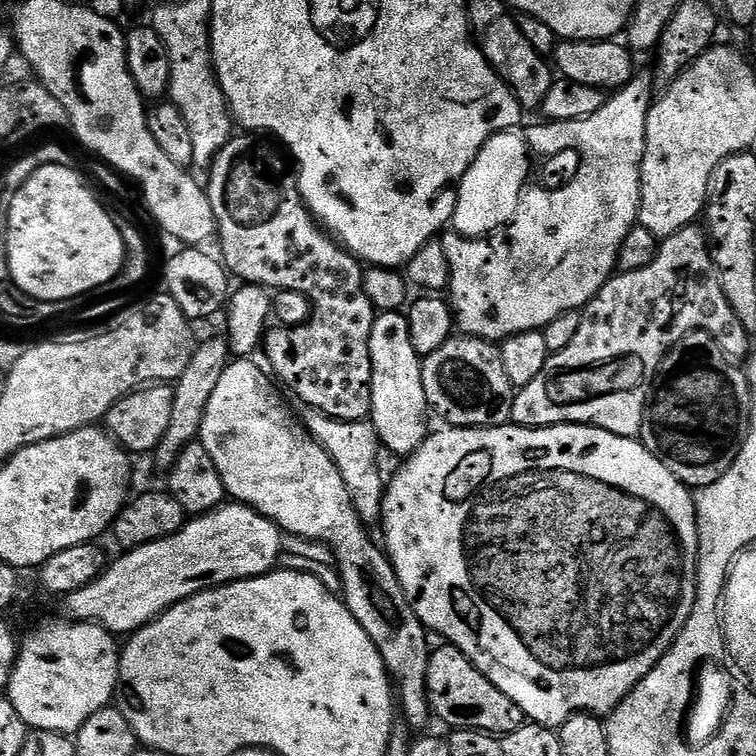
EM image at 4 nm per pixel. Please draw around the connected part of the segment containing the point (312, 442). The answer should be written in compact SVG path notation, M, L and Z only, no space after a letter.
M252 358L233 359L222 378L218 378L218 386L214 386L214 394L210 394L210 403L206 405L206 414L202 418L199 443L204 444L210 458L214 458L214 466L218 466L225 493L233 501L247 504L256 512L274 520L289 537L292 535L292 538L327 544L331 548L334 567L340 573L342 599L347 604L350 614L358 618L362 630L370 634L370 642L378 646L378 654L382 654L382 662L393 685L398 689L398 708L399 711L400 708L404 711L404 716L408 719L407 727L412 730L420 728L427 722L428 716L430 720L429 633L424 623L414 614L385 549L368 537L369 529L361 520L350 498L350 490L346 490L346 482L342 482L342 474L338 474L338 466L334 466L327 450L308 433L297 413L295 416L284 405L284 400L280 397L281 389L274 383L273 377L267 371L264 373L256 362Z

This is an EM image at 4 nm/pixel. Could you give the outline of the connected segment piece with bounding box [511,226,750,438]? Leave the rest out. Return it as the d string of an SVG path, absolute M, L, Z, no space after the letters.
M689 226L672 236L663 237L656 256L641 270L620 272L602 286L602 290L582 309L582 326L566 350L551 353L542 366L542 374L515 393L511 423L521 428L549 428L555 424L590 424L610 434L639 437L644 408L660 372L665 356L689 332L701 330L720 341L720 350L729 358L749 355L750 333L738 322L738 314L726 302L716 263L712 261L710 240L699 227Z

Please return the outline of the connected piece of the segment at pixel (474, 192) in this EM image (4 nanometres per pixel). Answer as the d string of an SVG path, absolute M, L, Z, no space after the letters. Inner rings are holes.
M517 131L500 132L488 139L460 183L458 202L452 216L453 231L468 239L481 239L503 229L517 212L532 168L532 151L527 139Z

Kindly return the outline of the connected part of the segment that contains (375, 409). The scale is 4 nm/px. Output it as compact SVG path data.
M403 311L381 312L377 315L370 334L370 358L372 359L372 414L370 423L376 428L379 443L389 448L399 458L407 458L416 451L417 446L430 434L424 425L424 415L429 415L426 390L422 386L422 358L410 342L410 326Z

